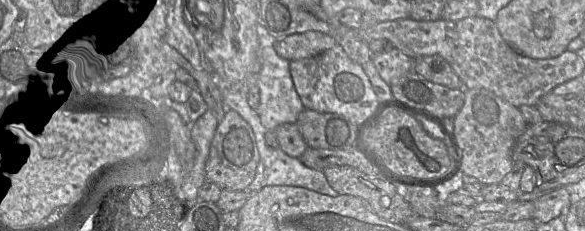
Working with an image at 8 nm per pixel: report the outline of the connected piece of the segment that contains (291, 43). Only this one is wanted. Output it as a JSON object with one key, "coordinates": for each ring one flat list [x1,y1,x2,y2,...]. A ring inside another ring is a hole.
{"coordinates":[[307,31,277,39,274,49,281,58,295,61,317,56,336,45,335,39,328,34]]}

